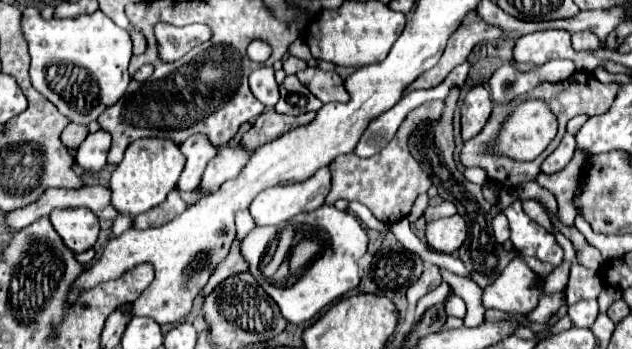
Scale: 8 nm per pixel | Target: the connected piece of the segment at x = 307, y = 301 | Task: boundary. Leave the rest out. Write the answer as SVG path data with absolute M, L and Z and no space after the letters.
M320 206L314 212L296 216L294 222L314 224L316 230L320 230L324 234L324 248L322 248L320 256L310 262L304 276L296 284L292 284L288 288L278 288L278 286L270 284L266 278L262 278L260 260L262 260L269 244L258 244L258 230L252 230L250 236L246 238L248 248L244 252L246 252L246 256L250 256L250 272L256 276L260 286L270 294L270 298L280 306L282 316L290 324L304 324L304 322L312 320L324 306L328 306L330 302L334 302L336 298L344 296L346 292L350 292L358 286L358 282L360 282L358 260L368 250L368 234L366 234L366 230L362 228L362 224L358 222L358 218L354 214L342 212L336 206Z

